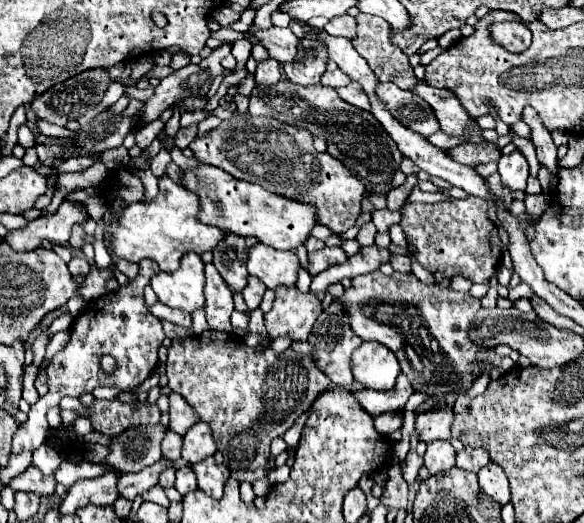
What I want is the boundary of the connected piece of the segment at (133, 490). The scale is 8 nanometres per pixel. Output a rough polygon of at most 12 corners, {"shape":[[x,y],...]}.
{"shape":[[160,460],[132,474],[120,474],[120,496],[134,500],[156,486],[174,462]]}

